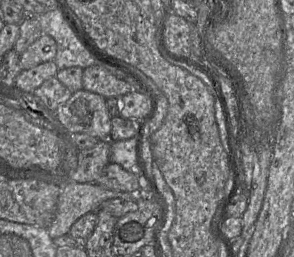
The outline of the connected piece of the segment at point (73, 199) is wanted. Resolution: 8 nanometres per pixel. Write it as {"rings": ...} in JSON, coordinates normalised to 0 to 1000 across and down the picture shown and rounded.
{"rings":[[[235,704],[201,755],[187,844],[160,887],[163,914],[184,930],[231,911],[255,860],[303,825],[327,825],[364,778],[463,778],[480,755],[493,755],[483,728],[476,743],[425,747],[374,739],[330,712]]]}

